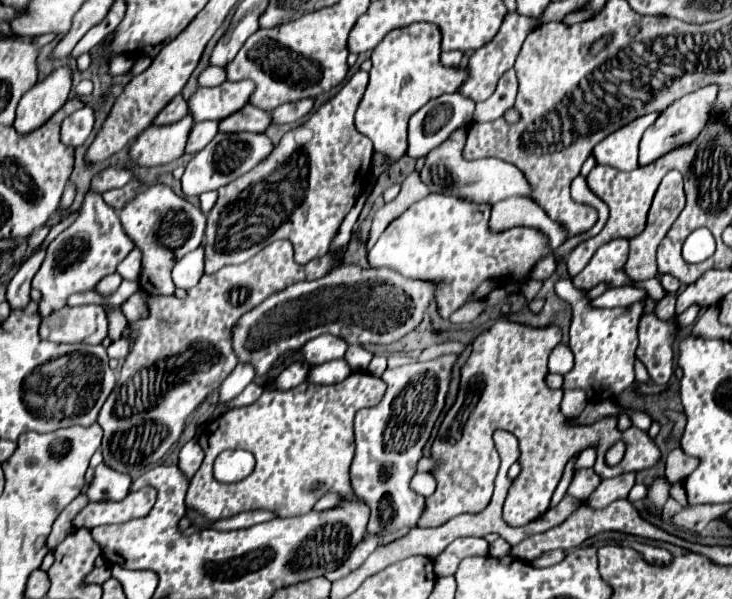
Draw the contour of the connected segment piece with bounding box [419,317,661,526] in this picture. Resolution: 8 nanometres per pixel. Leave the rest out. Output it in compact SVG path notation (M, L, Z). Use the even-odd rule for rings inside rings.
M503 317L475 338L473 350L461 368L457 400L445 414L431 446L429 458L435 462L433 476L437 480L437 490L427 498L427 508L419 526L439 526L449 518L463 512L479 512L489 504L499 468L493 432L499 428L515 434L519 440L517 462L521 471L513 480L503 504L503 520L509 526L525 526L545 514L567 460L587 446L597 448L594 470L601 478L653 468L661 460L661 450L649 432L634 425L621 432L617 428L617 418L603 418L591 426L565 426L565 416L559 410L563 392L551 390L545 384L547 358L559 342L559 324L533 328ZM619 440L627 446L625 456L617 466L609 466L605 453Z

